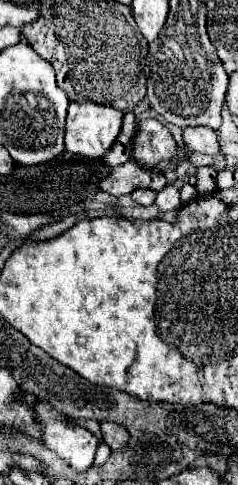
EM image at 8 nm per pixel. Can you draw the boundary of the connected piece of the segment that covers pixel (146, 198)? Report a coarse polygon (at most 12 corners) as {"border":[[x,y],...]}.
{"border":[[148,188],[132,192],[140,206],[150,206],[156,200],[156,192]]}

